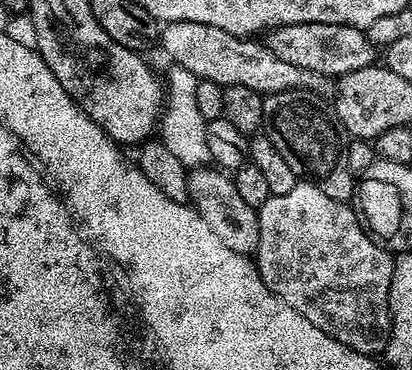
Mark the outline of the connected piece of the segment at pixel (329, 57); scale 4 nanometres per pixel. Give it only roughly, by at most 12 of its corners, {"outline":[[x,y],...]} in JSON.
{"outline":[[303,23],[267,32],[290,65],[339,77],[377,62],[361,28]]}

